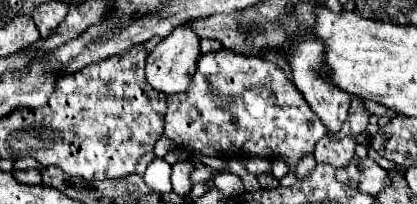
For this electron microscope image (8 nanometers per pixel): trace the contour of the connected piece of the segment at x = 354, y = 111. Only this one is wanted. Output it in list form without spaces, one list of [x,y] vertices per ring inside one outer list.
[[[352,98],[352,106],[348,110],[346,122],[342,124],[338,134],[330,134],[330,136],[332,138],[344,138],[344,136],[352,136],[354,138],[354,136],[358,136],[360,132],[366,130],[368,118],[370,118],[370,112],[362,106],[362,102],[358,98]]]

